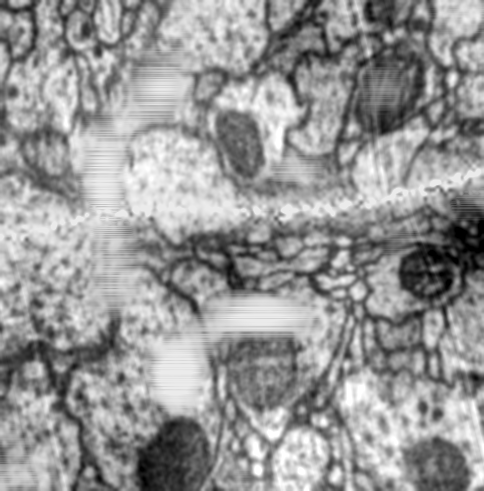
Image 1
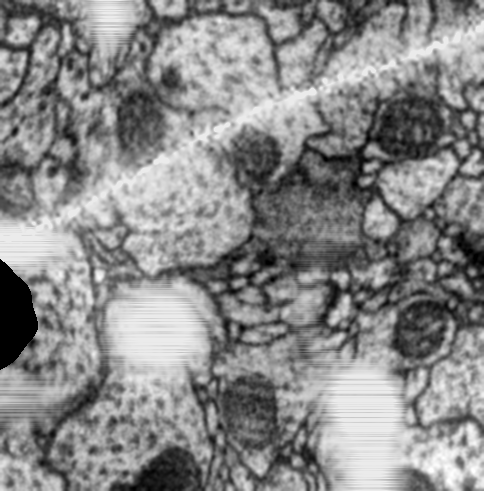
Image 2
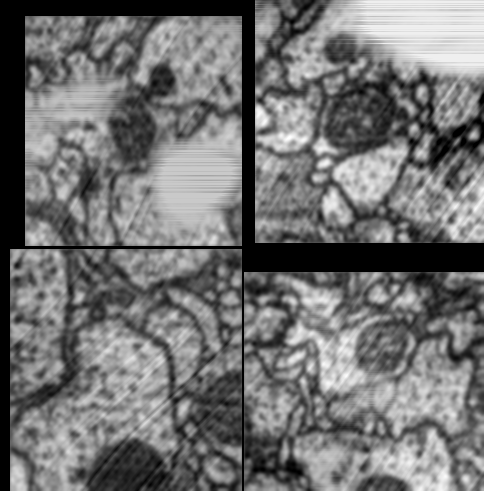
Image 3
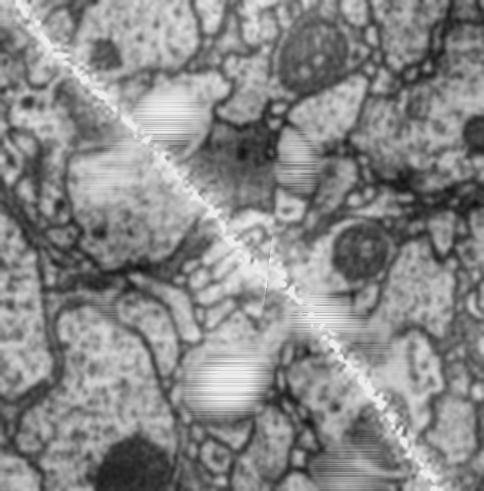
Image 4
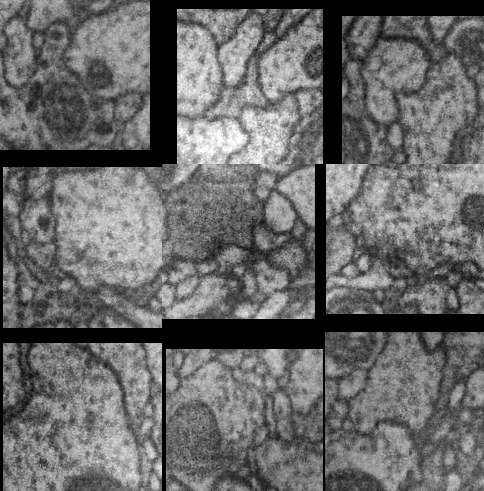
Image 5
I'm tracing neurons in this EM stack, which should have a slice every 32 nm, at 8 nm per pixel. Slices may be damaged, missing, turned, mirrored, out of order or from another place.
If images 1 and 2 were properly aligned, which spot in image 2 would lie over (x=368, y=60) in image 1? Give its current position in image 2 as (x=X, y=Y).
(x=387, y=102)

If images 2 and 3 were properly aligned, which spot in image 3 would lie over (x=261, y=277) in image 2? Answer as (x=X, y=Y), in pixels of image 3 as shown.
(x=235, y=281)

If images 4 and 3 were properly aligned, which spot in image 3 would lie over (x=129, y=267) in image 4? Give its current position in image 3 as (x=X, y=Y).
(x=161, y=280)

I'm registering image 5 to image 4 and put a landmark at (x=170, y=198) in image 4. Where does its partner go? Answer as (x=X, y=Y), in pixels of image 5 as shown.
(x=151, y=226)

